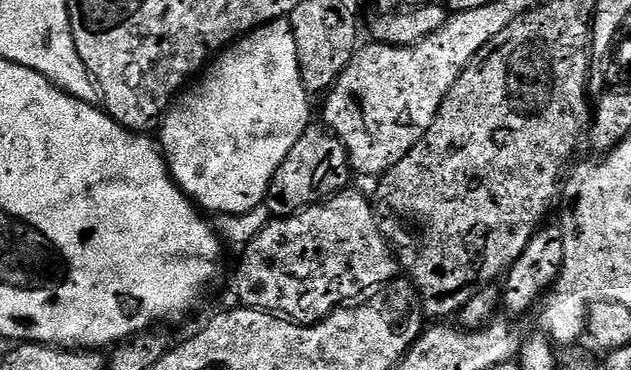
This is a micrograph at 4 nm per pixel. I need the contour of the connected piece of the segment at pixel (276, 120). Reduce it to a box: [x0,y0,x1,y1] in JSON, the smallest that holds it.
[158,18,310,215]

